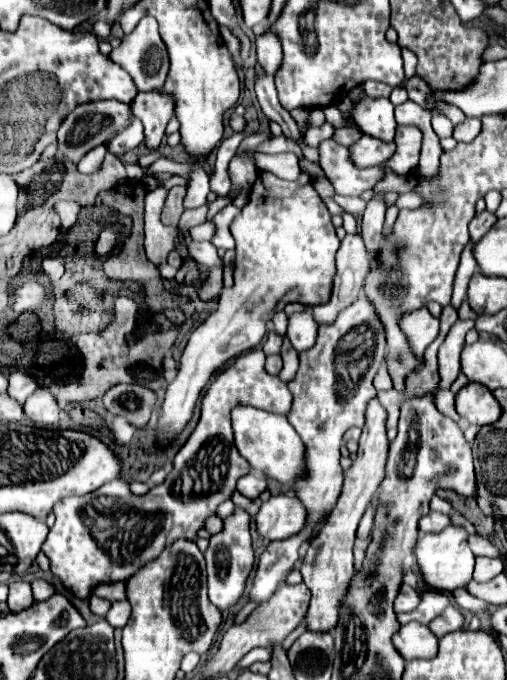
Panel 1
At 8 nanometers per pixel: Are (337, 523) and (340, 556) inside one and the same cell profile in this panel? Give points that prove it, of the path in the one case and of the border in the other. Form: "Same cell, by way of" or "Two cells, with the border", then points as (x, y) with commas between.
Same cell, by way of (344, 540)

